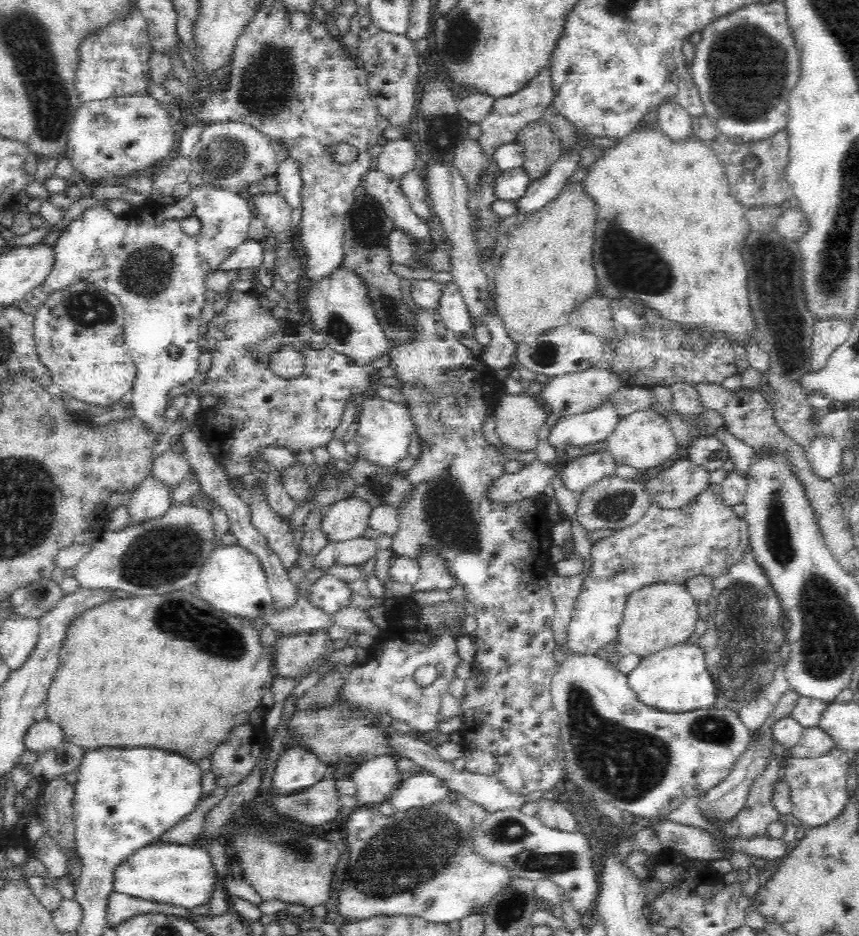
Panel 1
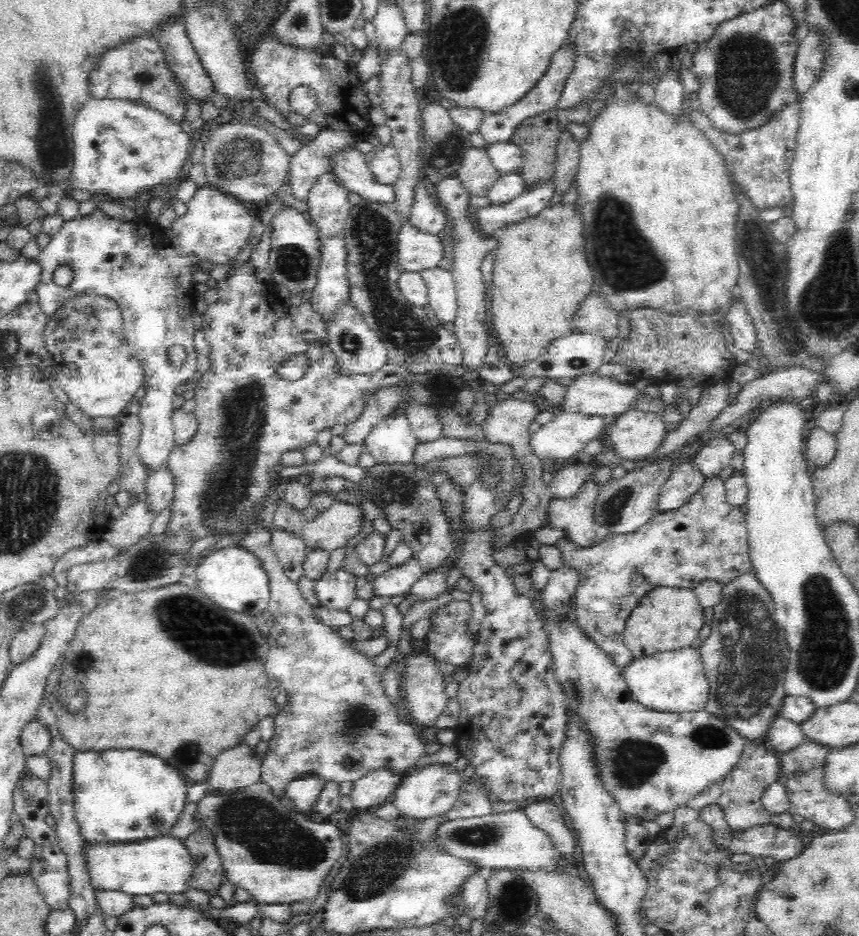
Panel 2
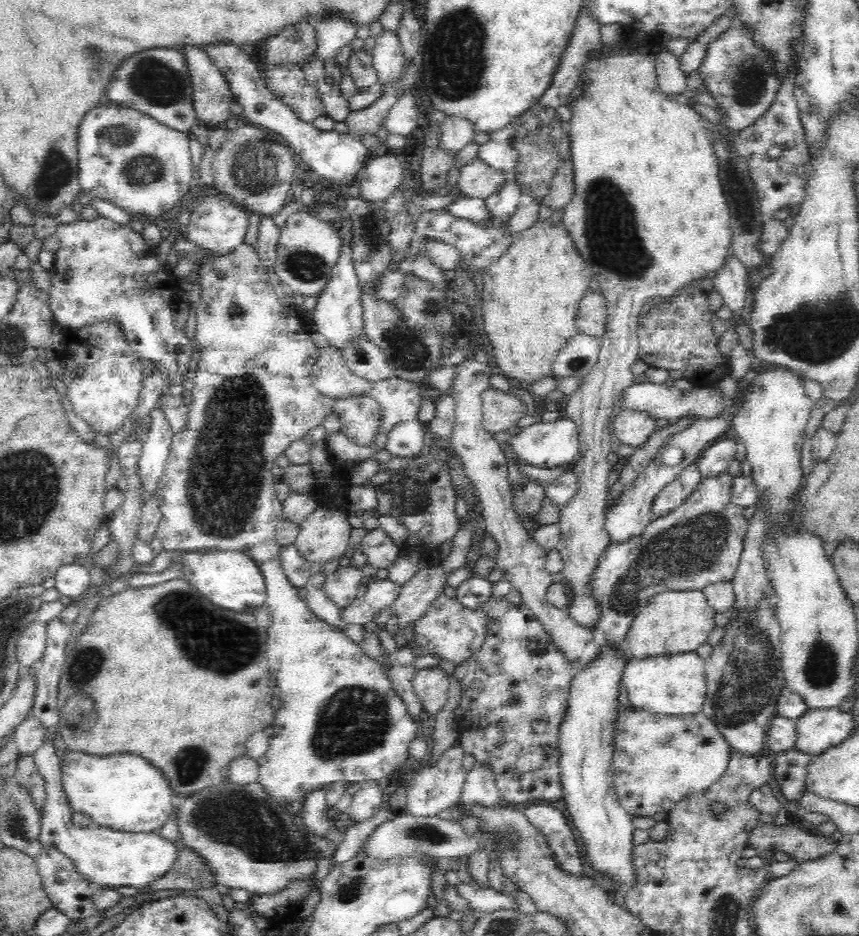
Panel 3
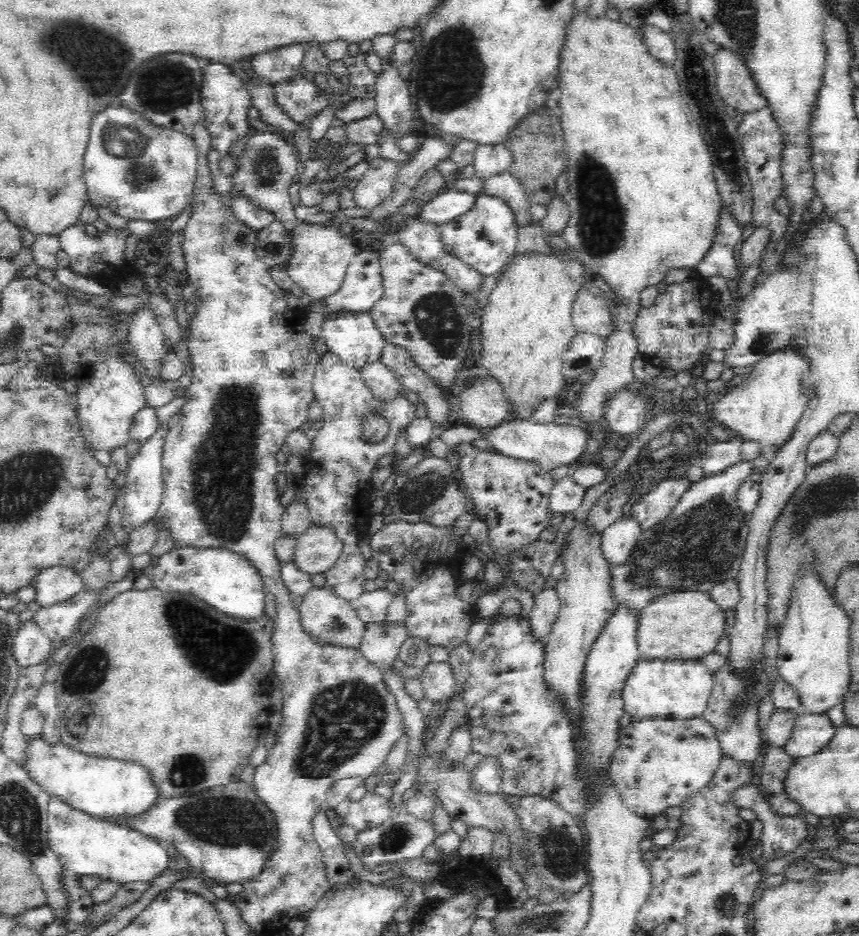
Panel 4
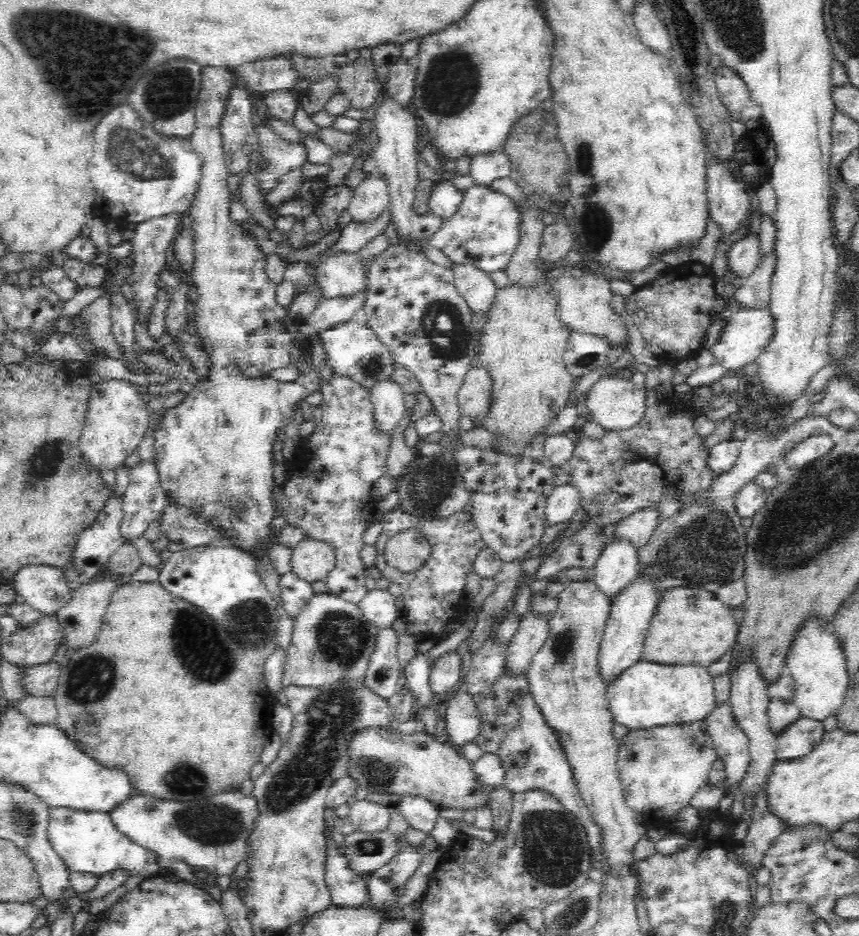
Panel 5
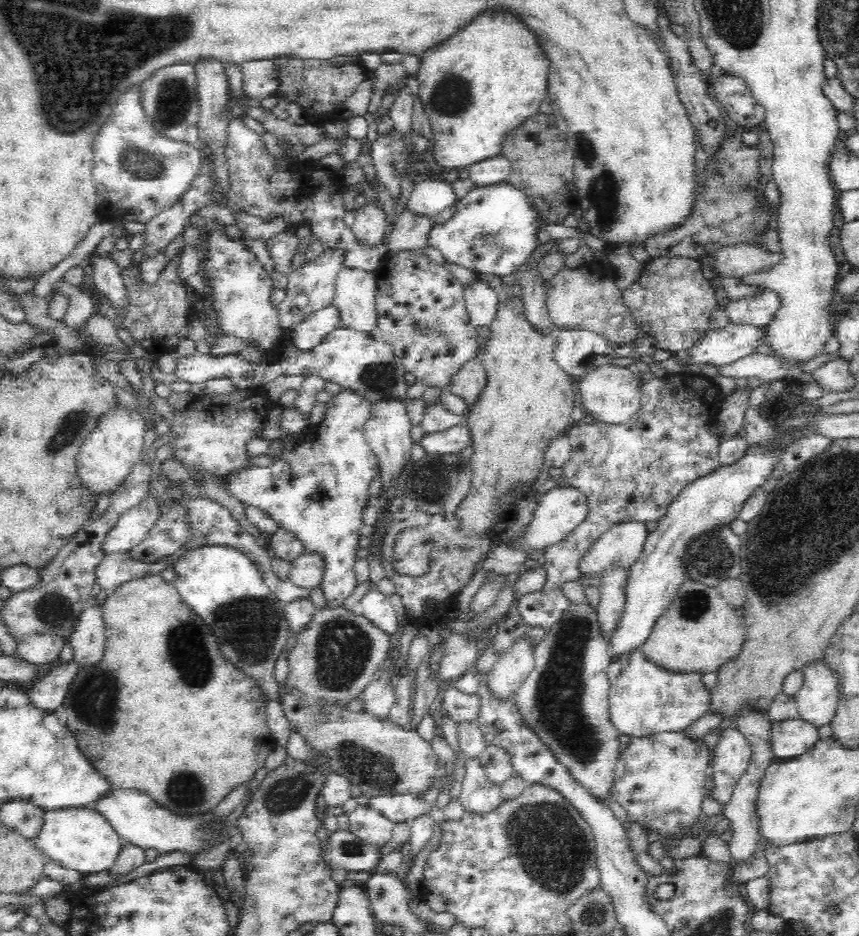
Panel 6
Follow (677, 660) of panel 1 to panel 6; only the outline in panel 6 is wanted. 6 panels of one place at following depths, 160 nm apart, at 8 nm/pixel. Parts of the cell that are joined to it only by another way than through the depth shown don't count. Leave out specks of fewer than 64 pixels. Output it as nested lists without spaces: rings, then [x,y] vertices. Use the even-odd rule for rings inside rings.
[[[639,649],[633,651],[624,664],[626,666],[612,662],[607,669],[610,719],[622,737],[682,731],[711,712],[711,693],[699,673],[671,672],[645,660]]]

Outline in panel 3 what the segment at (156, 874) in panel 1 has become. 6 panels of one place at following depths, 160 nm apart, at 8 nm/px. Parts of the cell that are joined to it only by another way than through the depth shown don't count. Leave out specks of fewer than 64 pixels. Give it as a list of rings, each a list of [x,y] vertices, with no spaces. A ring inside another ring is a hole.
[[[45,738],[44,744],[33,755],[38,772],[44,778],[46,788],[46,806],[44,817],[40,819],[41,831],[37,839],[42,845],[52,843],[58,847],[58,852],[70,857],[76,865],[77,871],[90,884],[97,884],[100,889],[140,888],[145,890],[154,880],[162,879],[174,866],[178,858],[178,850],[174,843],[158,835],[147,832],[114,832],[107,828],[91,826],[78,827],[72,821],[72,810],[69,799],[63,792],[61,784],[61,765],[54,754],[54,747]]]

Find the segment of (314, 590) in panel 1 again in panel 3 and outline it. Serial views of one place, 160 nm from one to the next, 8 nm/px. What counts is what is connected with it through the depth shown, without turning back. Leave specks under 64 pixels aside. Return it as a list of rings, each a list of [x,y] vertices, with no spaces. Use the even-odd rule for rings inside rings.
[[[348,556],[340,558],[338,570],[328,575],[323,584],[325,595],[338,608],[345,609],[357,598],[363,576],[361,569],[352,565]]]

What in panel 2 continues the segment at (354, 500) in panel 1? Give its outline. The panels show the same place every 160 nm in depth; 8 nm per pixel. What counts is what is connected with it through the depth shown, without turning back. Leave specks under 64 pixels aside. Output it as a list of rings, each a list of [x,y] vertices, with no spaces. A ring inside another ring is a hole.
[[[335,501],[329,508],[305,522],[299,535],[307,547],[320,547],[332,552],[348,544],[362,524],[363,511],[354,504]]]

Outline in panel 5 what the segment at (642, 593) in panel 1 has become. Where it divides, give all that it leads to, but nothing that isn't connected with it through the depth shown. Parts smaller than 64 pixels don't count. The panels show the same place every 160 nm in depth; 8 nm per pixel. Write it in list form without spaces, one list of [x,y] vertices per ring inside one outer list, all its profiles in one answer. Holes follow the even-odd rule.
[[[676,586],[659,594],[655,611],[649,620],[646,634],[643,659],[666,665],[704,665],[710,667],[720,656],[724,656],[730,648],[737,644],[739,624],[732,615],[733,609],[726,606],[714,593],[700,588],[684,588]]]

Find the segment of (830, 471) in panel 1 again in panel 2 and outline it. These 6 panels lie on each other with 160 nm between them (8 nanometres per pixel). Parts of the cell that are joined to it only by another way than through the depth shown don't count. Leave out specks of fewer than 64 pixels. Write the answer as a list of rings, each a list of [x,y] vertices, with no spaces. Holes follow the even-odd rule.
[[[809,426],[805,442],[804,457],[814,467],[826,468],[834,460],[837,446],[834,434],[816,426]]]

